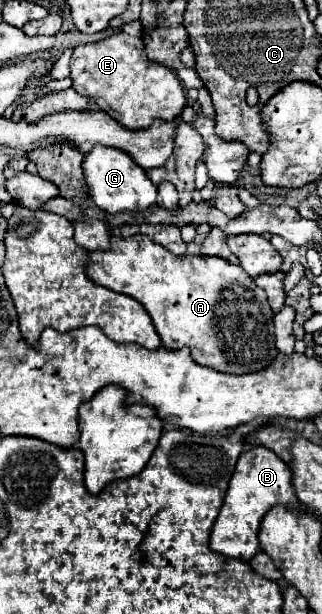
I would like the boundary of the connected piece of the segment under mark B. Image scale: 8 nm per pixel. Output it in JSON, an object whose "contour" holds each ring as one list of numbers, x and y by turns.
{"contour":[[252,446,246,452,242,452,238,458,224,504,212,526,210,548,228,558,238,558,238,560,250,562,250,558,258,552,260,520,274,506,286,506,296,514,306,514,304,506,296,498,290,466,286,466,286,462,280,460,272,450,268,450,264,446]]}

